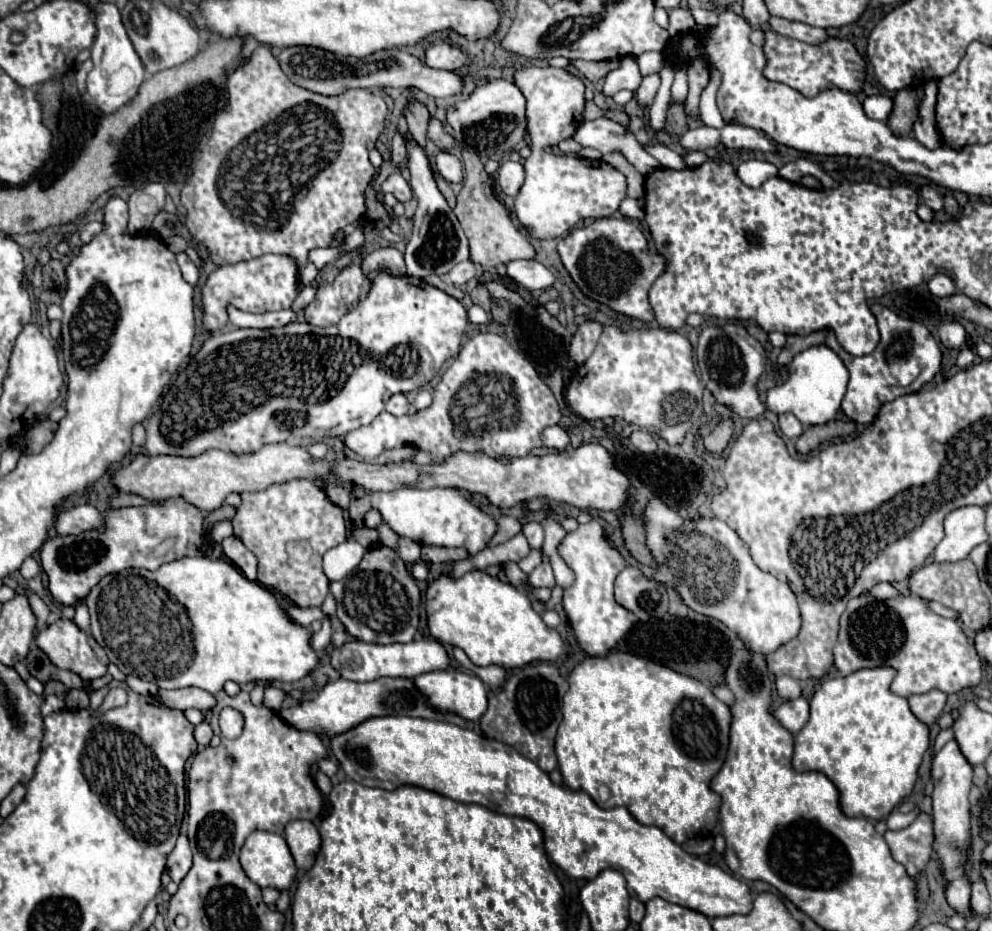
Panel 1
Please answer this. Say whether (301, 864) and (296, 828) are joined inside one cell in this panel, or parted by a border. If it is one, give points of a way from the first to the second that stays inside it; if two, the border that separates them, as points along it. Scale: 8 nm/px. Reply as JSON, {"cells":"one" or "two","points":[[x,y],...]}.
{"cells":"one","points":[[298,856]]}

